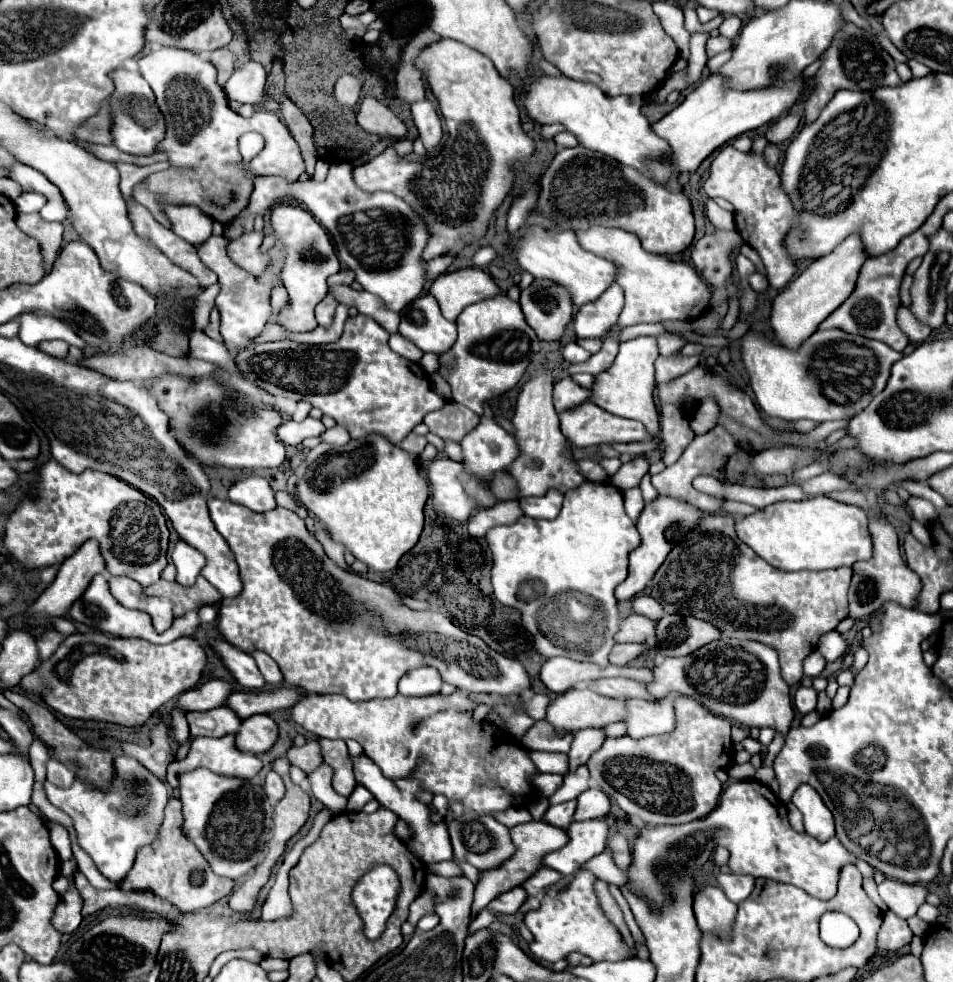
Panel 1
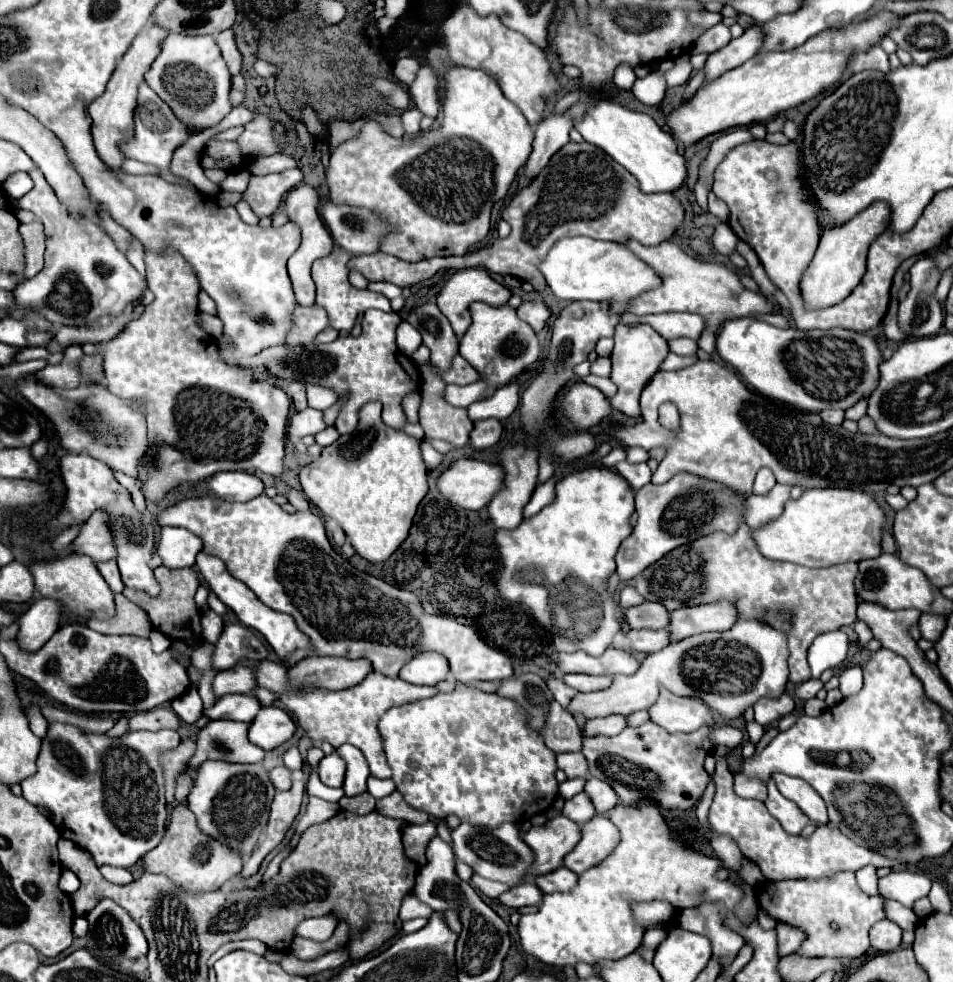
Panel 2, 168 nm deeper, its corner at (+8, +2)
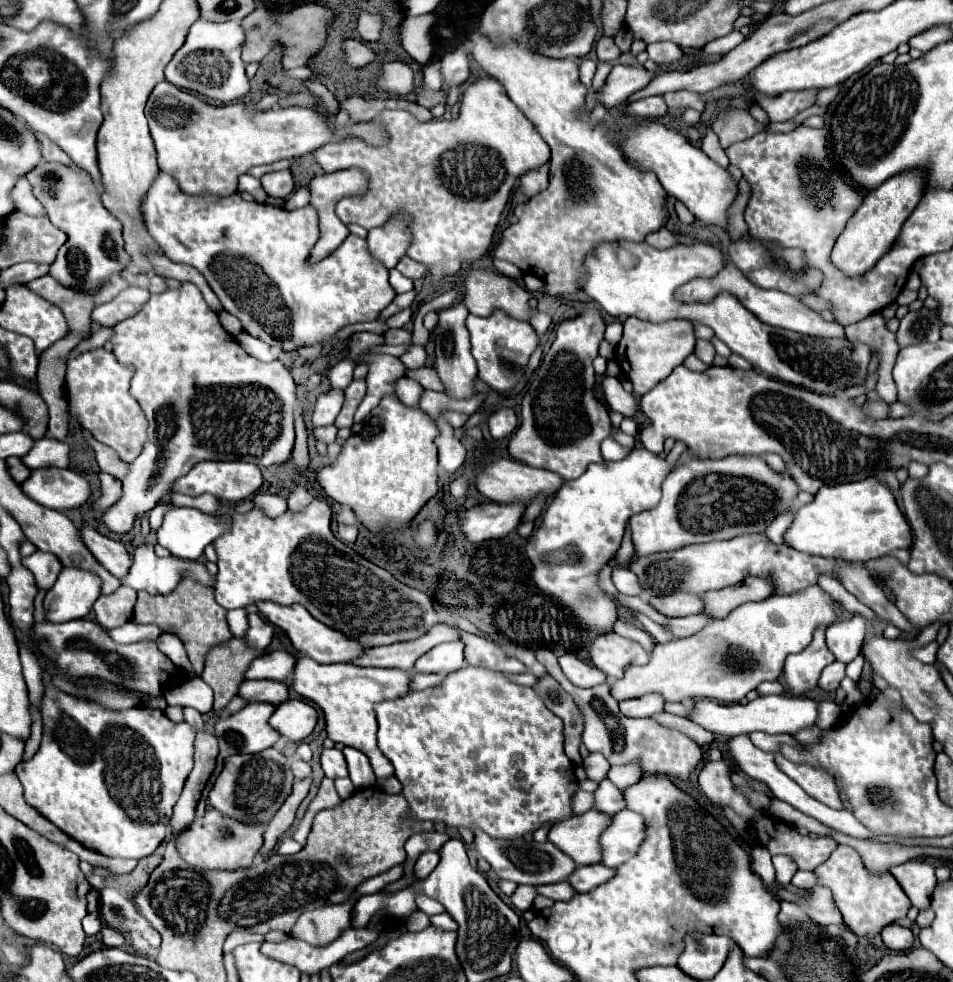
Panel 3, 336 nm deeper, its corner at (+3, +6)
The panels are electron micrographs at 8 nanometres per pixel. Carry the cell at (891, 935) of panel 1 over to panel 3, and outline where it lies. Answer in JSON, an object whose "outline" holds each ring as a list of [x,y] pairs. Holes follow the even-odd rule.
{"outline":[[[887,924],[881,930],[881,938],[883,938],[883,944],[893,952],[903,952],[913,946],[913,932],[899,924]]]}

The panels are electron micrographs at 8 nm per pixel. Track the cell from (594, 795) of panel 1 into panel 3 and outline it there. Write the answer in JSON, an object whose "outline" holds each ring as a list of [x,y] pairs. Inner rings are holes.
{"outline":[[[635,764],[629,766],[613,766],[607,774],[607,780],[611,780],[619,790],[627,790],[635,782],[641,780],[641,770]]]}

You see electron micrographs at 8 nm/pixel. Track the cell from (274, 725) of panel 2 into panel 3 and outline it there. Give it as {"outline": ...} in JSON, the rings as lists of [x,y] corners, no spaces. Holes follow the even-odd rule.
{"outline":[[[287,700],[275,708],[269,724],[291,742],[301,742],[315,728],[317,710],[303,700]]]}

